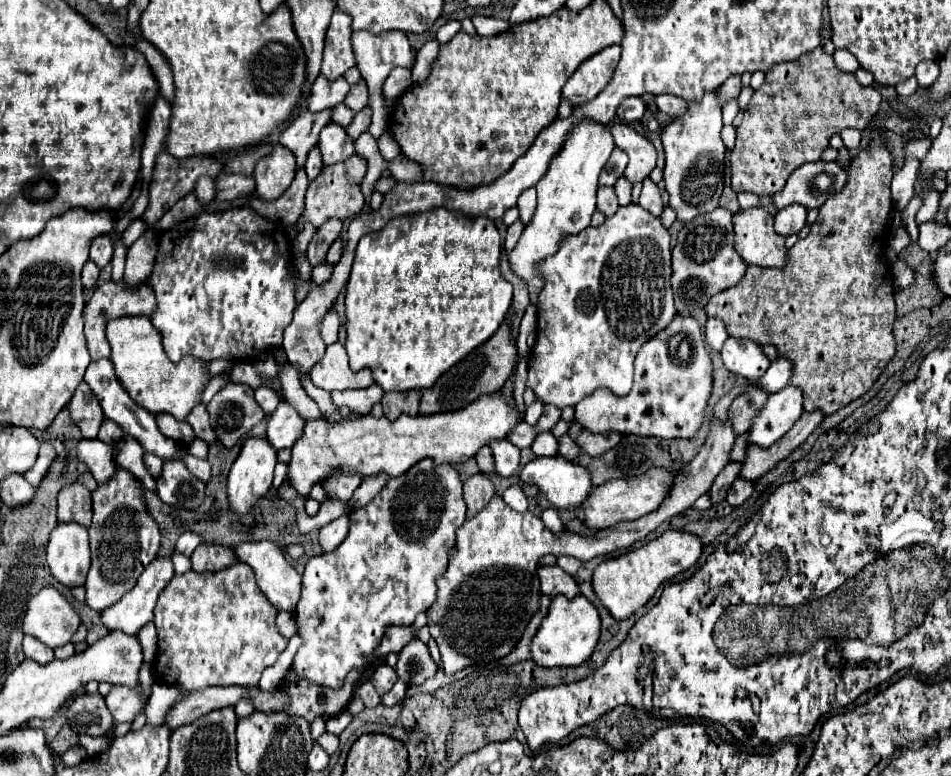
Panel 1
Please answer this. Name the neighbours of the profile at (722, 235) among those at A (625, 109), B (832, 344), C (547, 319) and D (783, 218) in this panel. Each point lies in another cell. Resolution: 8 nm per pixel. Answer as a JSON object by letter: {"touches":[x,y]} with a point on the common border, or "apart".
{"A":"apart","B":{"touches":[727,288]},"C":{"touches":[671,282]},"D":"apart"}

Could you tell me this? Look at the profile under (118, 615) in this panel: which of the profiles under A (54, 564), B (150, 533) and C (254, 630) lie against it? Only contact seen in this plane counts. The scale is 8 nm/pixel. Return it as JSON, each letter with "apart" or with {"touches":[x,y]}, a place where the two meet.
{"A":"apart","B":{"touches":[133,586]},"C":{"touches":[158,597]}}

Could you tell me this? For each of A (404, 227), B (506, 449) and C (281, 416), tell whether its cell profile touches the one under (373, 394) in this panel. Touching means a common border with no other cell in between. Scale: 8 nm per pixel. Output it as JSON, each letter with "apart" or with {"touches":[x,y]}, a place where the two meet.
{"A":{"touches":[380,386]},"B":"apart","C":"apart"}

